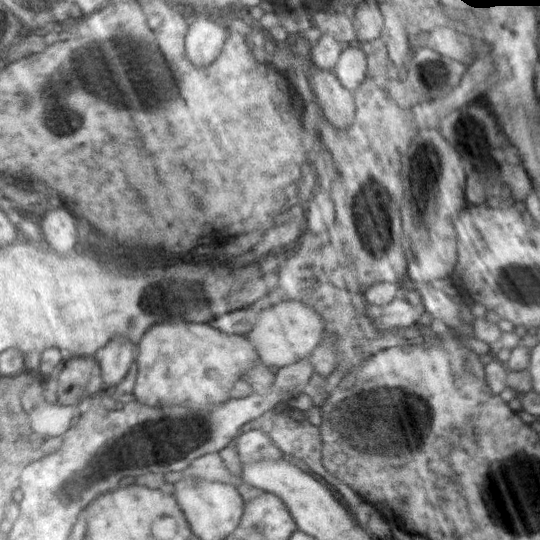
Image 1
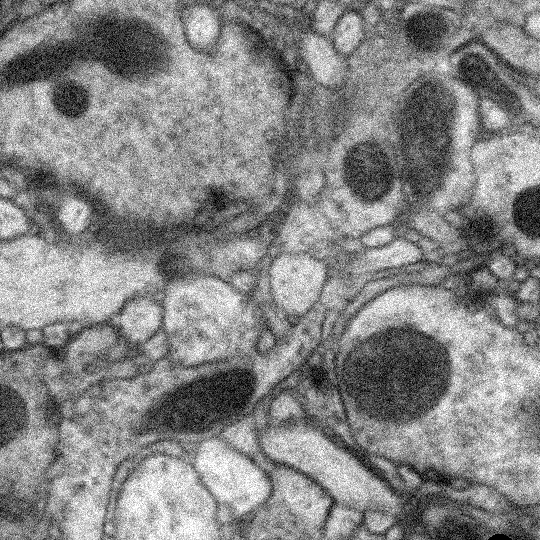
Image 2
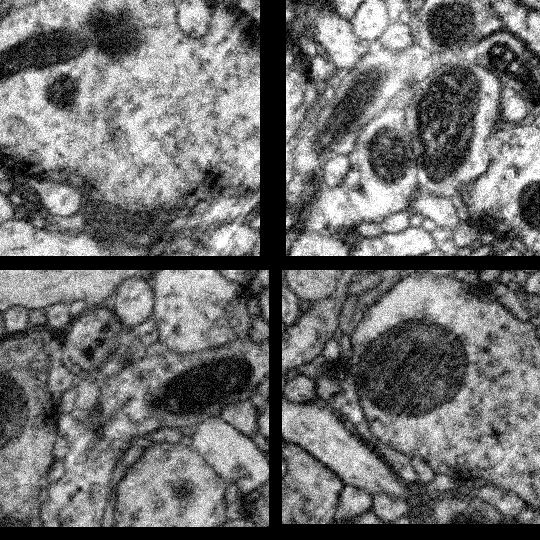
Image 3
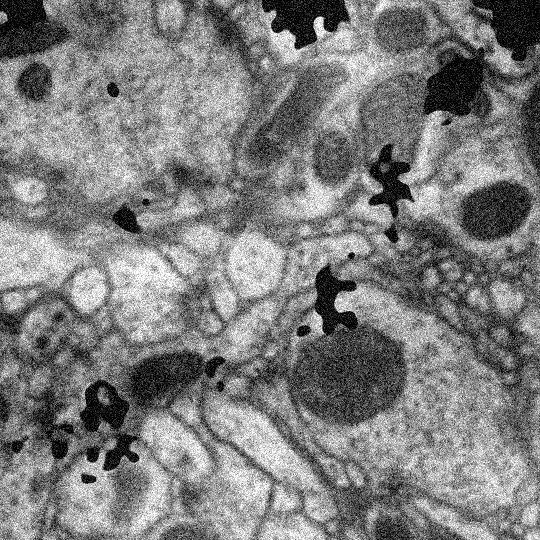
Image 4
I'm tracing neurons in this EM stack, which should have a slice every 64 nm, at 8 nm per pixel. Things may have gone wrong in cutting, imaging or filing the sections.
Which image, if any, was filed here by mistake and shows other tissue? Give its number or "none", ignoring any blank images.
none

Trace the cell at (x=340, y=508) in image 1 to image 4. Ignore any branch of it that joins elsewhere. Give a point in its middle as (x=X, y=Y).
(x=238, y=422)

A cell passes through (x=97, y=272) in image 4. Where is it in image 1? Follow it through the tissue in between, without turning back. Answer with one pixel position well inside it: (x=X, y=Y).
(x=115, y=362)

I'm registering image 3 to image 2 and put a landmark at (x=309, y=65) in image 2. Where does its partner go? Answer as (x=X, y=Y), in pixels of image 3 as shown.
(x=329, y=50)

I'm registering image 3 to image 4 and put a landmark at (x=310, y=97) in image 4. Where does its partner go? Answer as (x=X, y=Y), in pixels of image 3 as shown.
(x=363, y=96)

